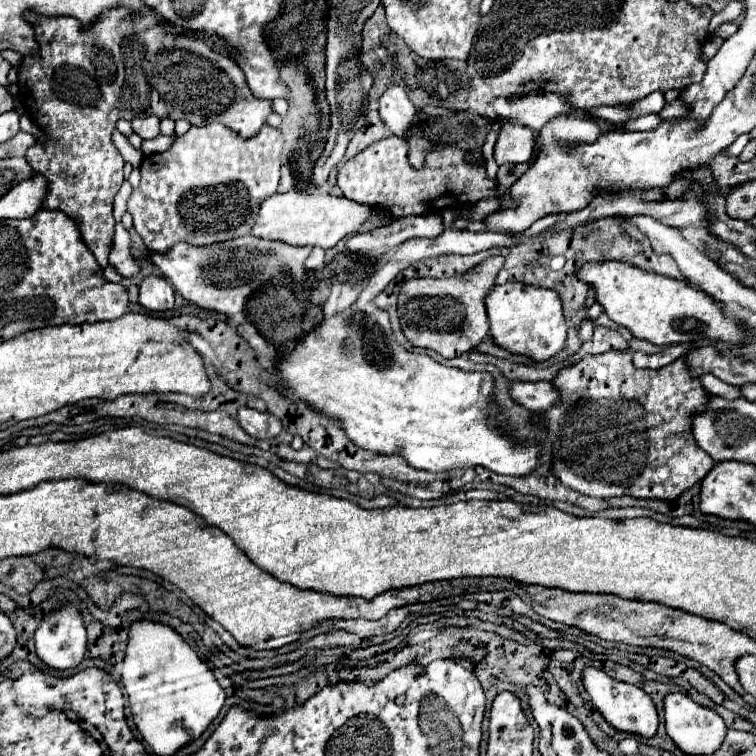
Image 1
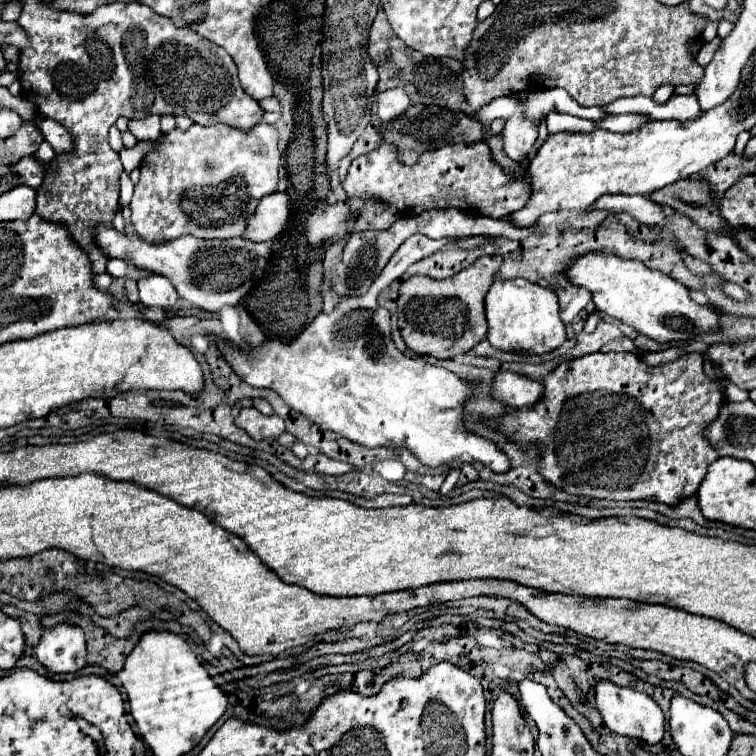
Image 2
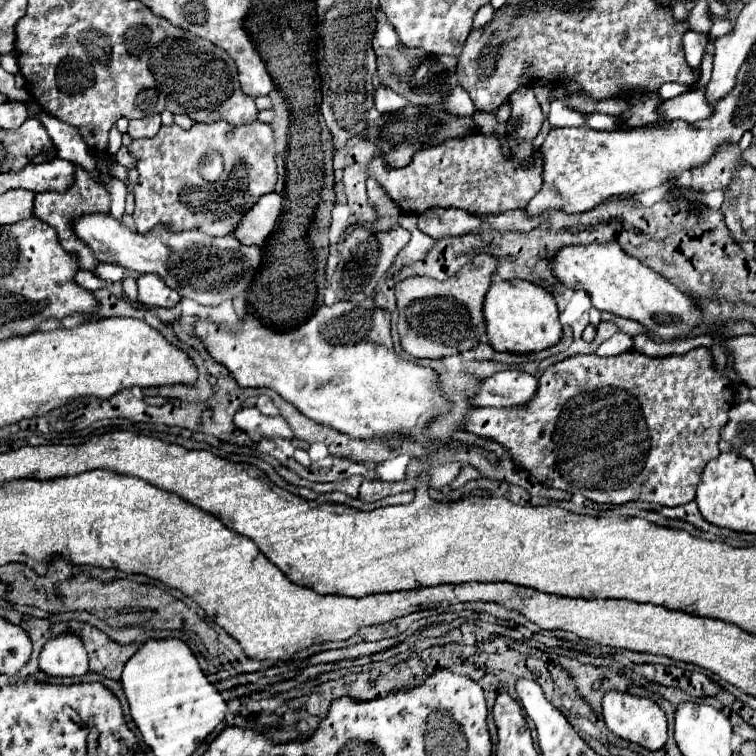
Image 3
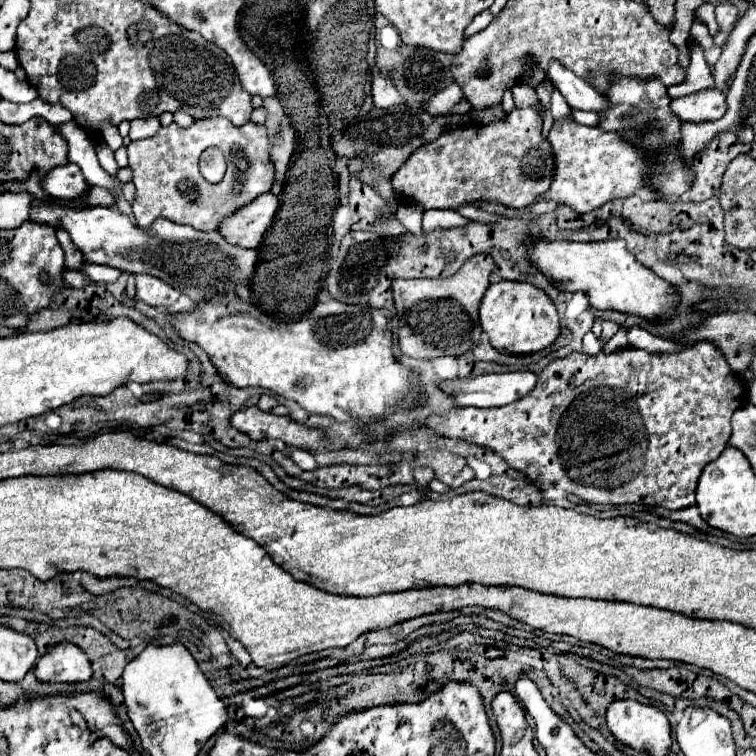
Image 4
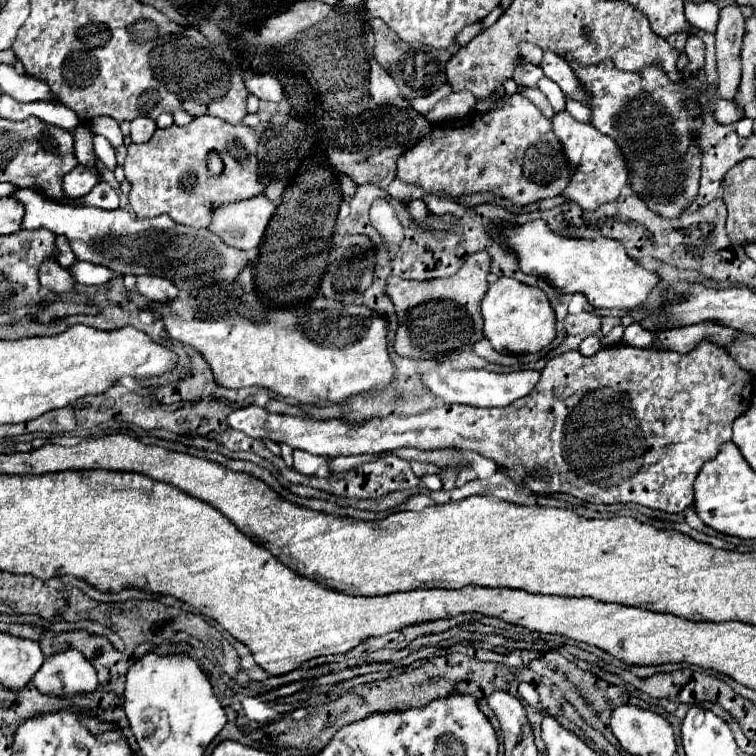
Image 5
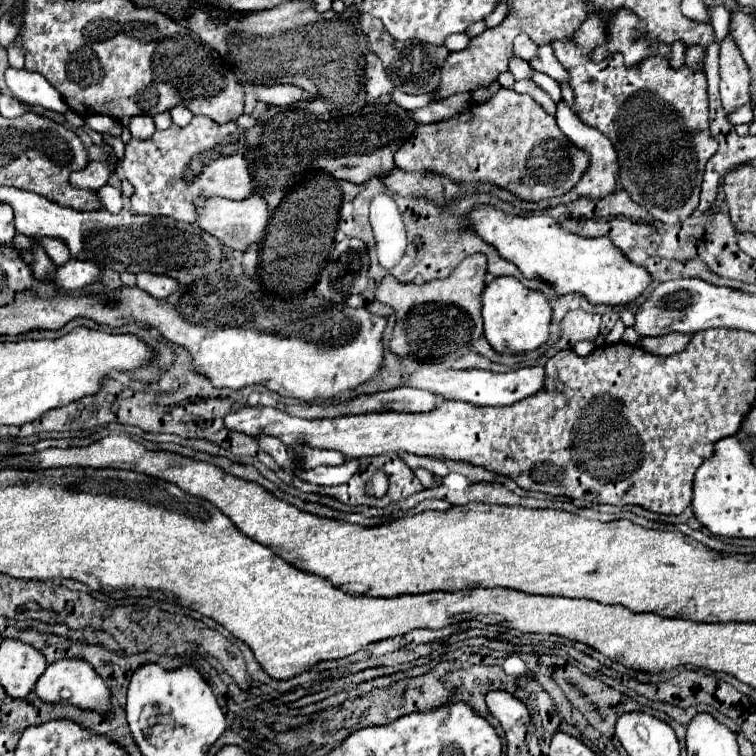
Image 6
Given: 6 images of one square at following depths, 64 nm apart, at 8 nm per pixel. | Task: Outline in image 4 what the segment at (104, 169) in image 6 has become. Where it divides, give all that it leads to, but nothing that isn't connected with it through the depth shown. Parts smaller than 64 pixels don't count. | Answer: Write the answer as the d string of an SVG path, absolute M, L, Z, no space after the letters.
M66 164L54 168L52 172L46 174L44 180L40 180L40 184L50 196L68 198L68 200L80 198L90 186L78 164Z

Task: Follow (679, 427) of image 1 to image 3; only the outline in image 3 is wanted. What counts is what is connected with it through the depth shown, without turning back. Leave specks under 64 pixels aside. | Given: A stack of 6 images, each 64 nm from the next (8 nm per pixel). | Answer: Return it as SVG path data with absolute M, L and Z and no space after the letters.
M696 348L690 350L682 356L664 356L664 358L650 358L646 354L640 354L636 350L628 350L616 356L608 356L608 358L600 358L598 354L576 354L570 356L558 364L552 364L538 380L538 390L536 396L524 404L518 406L506 406L506 408L470 408L464 416L462 422L462 430L472 432L480 438L486 440L494 440L498 444L502 444L516 466L520 466L522 470L530 472L540 484L548 486L548 488L556 488L556 490L564 490L570 494L582 494L584 498L596 502L596 504L626 504L626 502L636 502L636 500L644 500L644 502L656 502L660 506L682 506L694 500L696 496L696 486L700 482L702 470L704 466L720 456L718 450L718 442L720 442L720 430L722 426L728 422L728 410L736 404L736 392L732 388L732 384L716 370L716 362L712 358L712 354L708 352L708 348Z

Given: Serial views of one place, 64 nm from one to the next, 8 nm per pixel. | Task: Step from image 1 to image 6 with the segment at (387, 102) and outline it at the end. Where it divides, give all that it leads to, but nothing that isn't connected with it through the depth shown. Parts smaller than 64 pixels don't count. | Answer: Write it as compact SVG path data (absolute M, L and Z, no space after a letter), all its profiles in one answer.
M366 52L364 60L366 60L366 92L372 98L382 98L382 96L390 94L394 84L386 76L380 58L374 52Z

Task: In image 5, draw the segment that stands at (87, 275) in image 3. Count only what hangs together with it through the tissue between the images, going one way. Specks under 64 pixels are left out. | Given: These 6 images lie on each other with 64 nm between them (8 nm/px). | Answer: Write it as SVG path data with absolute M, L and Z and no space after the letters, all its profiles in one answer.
M50 258L44 260L42 266L40 266L40 284L54 288L56 292L70 292L76 286L72 276Z

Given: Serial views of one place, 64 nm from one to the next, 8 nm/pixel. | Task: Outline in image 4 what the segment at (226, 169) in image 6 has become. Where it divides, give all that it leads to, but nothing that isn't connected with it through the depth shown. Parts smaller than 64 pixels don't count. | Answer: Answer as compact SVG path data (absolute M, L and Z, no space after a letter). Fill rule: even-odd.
M204 118L204 120L194 120L190 128L180 128L178 124L162 126L152 138L144 138L138 142L128 144L128 168L134 172L132 182L136 184L136 198L132 204L136 224L146 228L152 224L156 218L168 218L176 224L186 224L196 230L212 232L216 230L216 224L220 222L220 216L228 216L232 208L240 208L240 204L248 204L248 200L254 200L260 194L270 192L270 186L274 182L274 168L270 164L270 138L264 126L260 124L244 124L244 126L234 126L224 118ZM216 146L222 150L228 162L226 176L218 184L210 184L204 180L204 176L198 170L198 160L200 154Z

